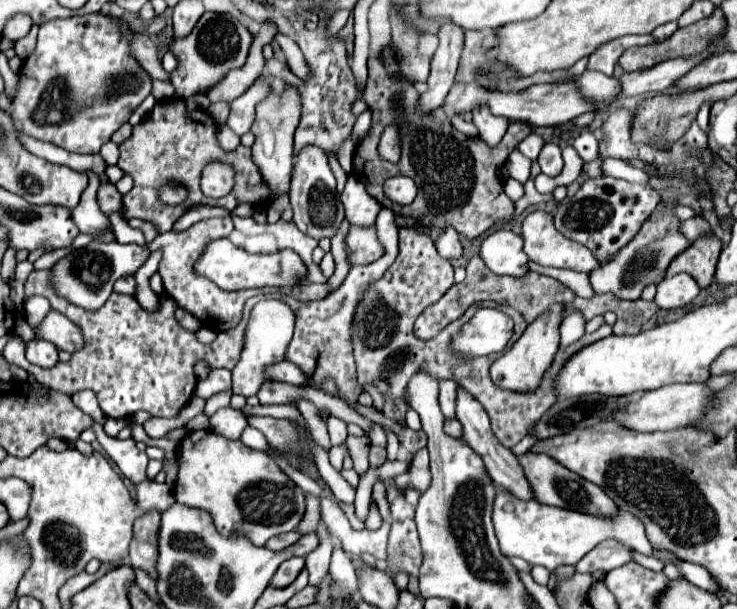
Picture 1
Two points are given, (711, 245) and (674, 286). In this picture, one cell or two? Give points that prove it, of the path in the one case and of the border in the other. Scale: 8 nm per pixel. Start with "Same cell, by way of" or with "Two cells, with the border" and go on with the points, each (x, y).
Two cells, with the border (665, 277), (673, 277), (678, 273), (689, 273), (696, 280), (696, 283), (701, 287), (701, 290), (703, 292)

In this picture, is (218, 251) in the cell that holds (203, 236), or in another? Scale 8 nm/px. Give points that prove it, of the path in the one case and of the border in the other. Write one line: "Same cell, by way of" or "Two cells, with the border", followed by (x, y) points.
Two cells, with the border (228, 238), (212, 241), (212, 244), (208, 245), (204, 254), (196, 263), (196, 273), (207, 277), (224, 291), (236, 292), (255, 288), (260, 290)

